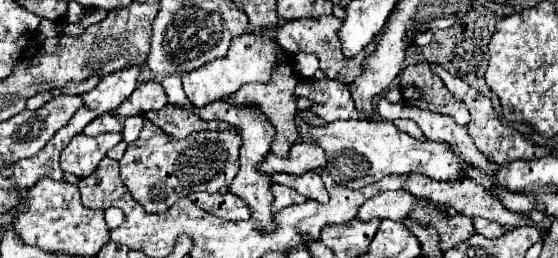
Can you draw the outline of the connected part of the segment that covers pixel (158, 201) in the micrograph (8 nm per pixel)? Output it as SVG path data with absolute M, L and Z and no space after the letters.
M143 116L143 130L135 142L127 146L121 164L121 180L131 196L149 214L169 210L179 198L193 192L221 192L227 190L239 170L241 136L233 130L227 132L195 132L185 140L167 136L159 126Z

